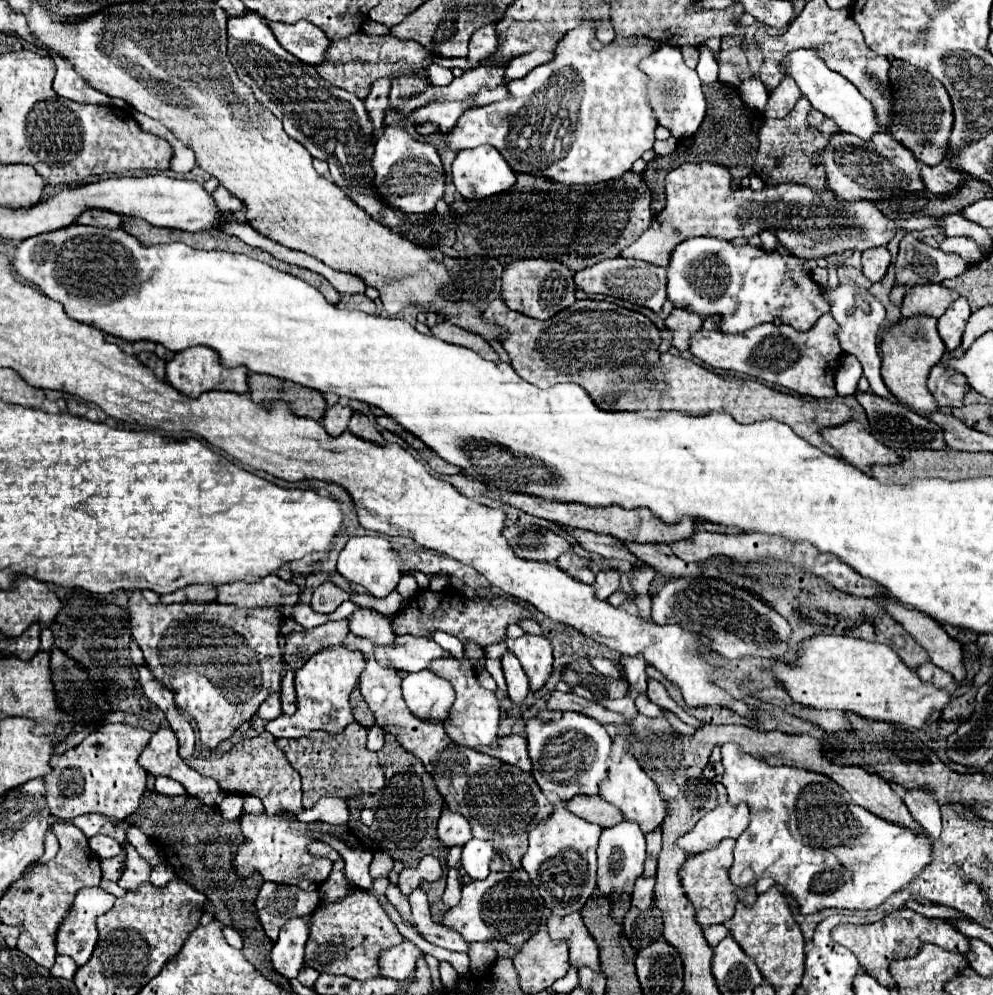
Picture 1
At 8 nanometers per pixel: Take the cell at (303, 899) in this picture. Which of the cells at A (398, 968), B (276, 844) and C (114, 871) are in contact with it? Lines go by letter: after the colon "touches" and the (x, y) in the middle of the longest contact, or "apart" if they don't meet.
A: apart
B: touches (291, 885)
C: apart

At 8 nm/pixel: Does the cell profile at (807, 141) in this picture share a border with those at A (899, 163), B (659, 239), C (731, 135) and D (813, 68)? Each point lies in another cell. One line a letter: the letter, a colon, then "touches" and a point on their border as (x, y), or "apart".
A: touches (823, 161)
B: touches (796, 183)
C: touches (758, 145)
D: touches (808, 101)

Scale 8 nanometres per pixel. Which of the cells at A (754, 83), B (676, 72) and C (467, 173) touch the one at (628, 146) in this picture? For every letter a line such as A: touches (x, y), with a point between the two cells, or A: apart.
A: apart
B: touches (646, 85)
C: touches (496, 149)

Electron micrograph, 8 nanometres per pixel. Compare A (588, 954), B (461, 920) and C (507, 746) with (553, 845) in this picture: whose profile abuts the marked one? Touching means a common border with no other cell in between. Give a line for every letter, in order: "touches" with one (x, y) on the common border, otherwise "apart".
A: touches (566, 914)
B: touches (534, 885)
C: apart

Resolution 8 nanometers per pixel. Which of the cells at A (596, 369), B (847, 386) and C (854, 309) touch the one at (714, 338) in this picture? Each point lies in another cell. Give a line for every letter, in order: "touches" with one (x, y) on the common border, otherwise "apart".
A: touches (826, 398)
B: touches (834, 376)
C: touches (835, 332)

